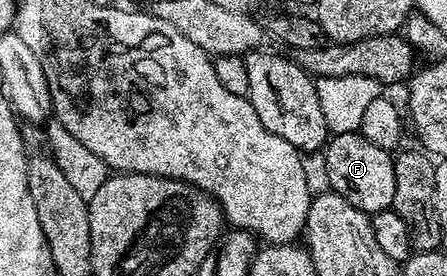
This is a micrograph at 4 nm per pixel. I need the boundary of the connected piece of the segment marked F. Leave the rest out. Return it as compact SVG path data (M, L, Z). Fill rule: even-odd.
M358 131L337 133L325 146L327 181L332 190L340 193L353 207L368 215L391 208L395 194L395 159L388 150L369 143Z

